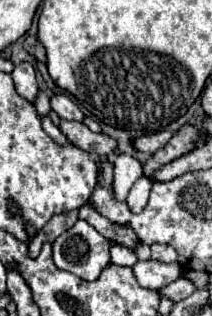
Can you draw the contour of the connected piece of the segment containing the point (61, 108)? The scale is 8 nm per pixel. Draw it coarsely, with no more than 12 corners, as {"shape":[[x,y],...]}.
{"shape":[[53,95],[51,109],[61,119],[83,121],[67,95]]}

